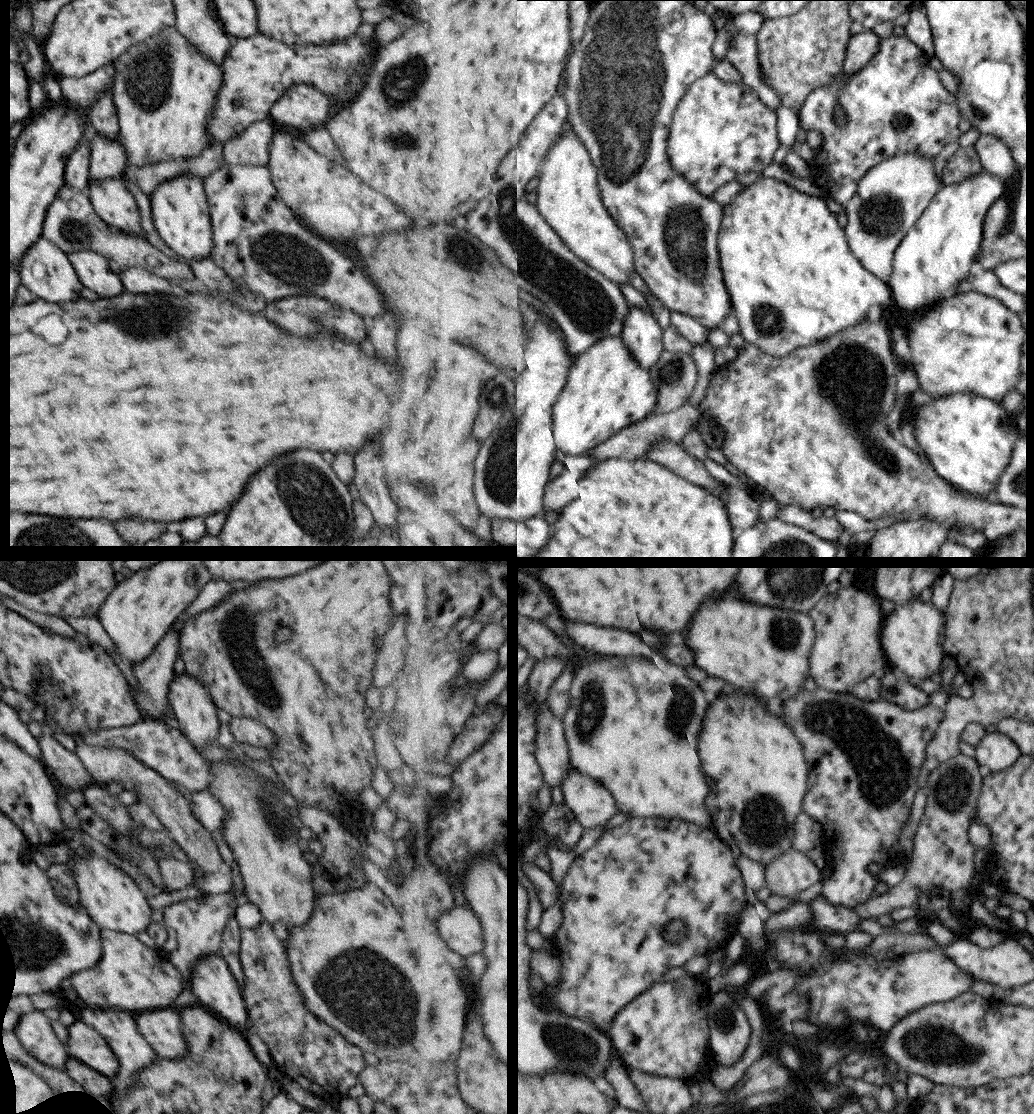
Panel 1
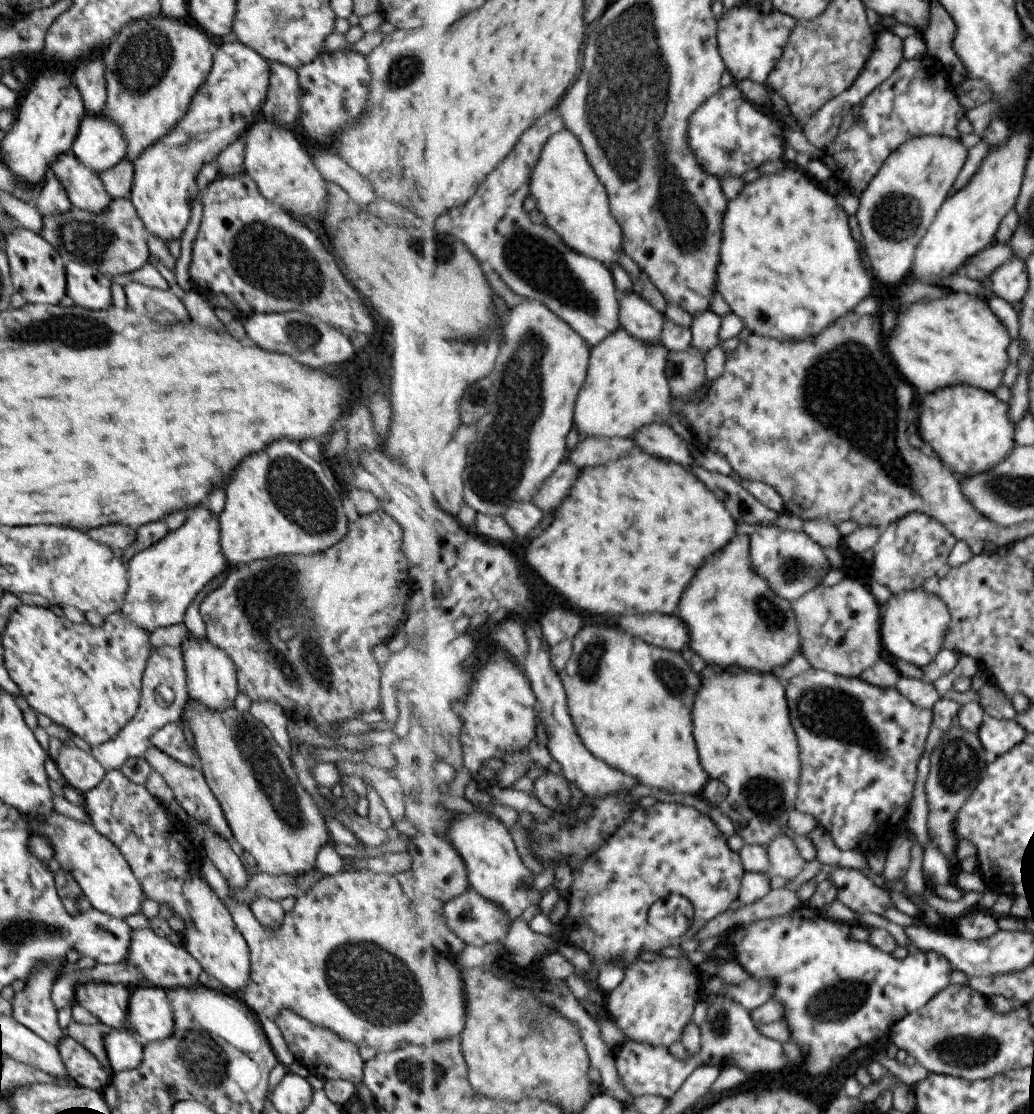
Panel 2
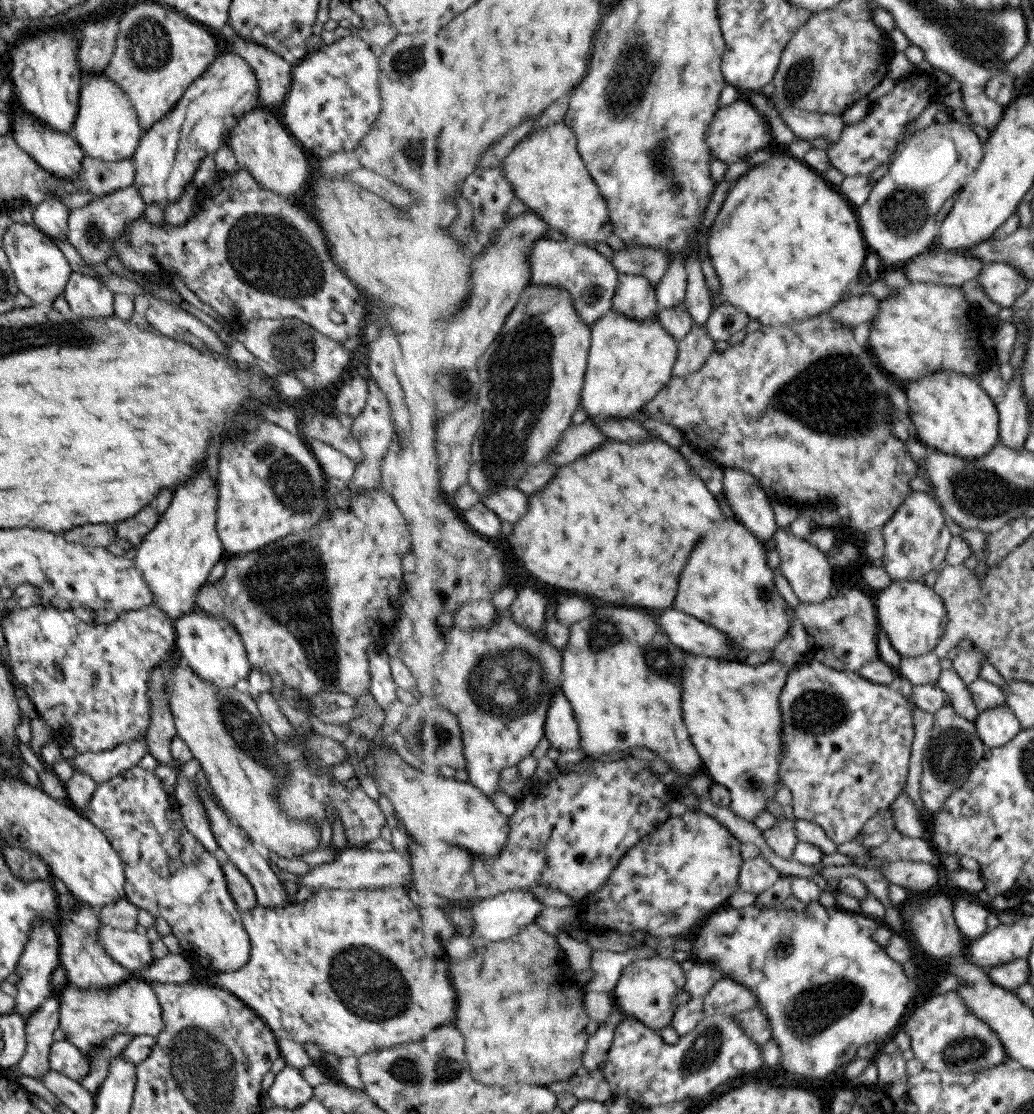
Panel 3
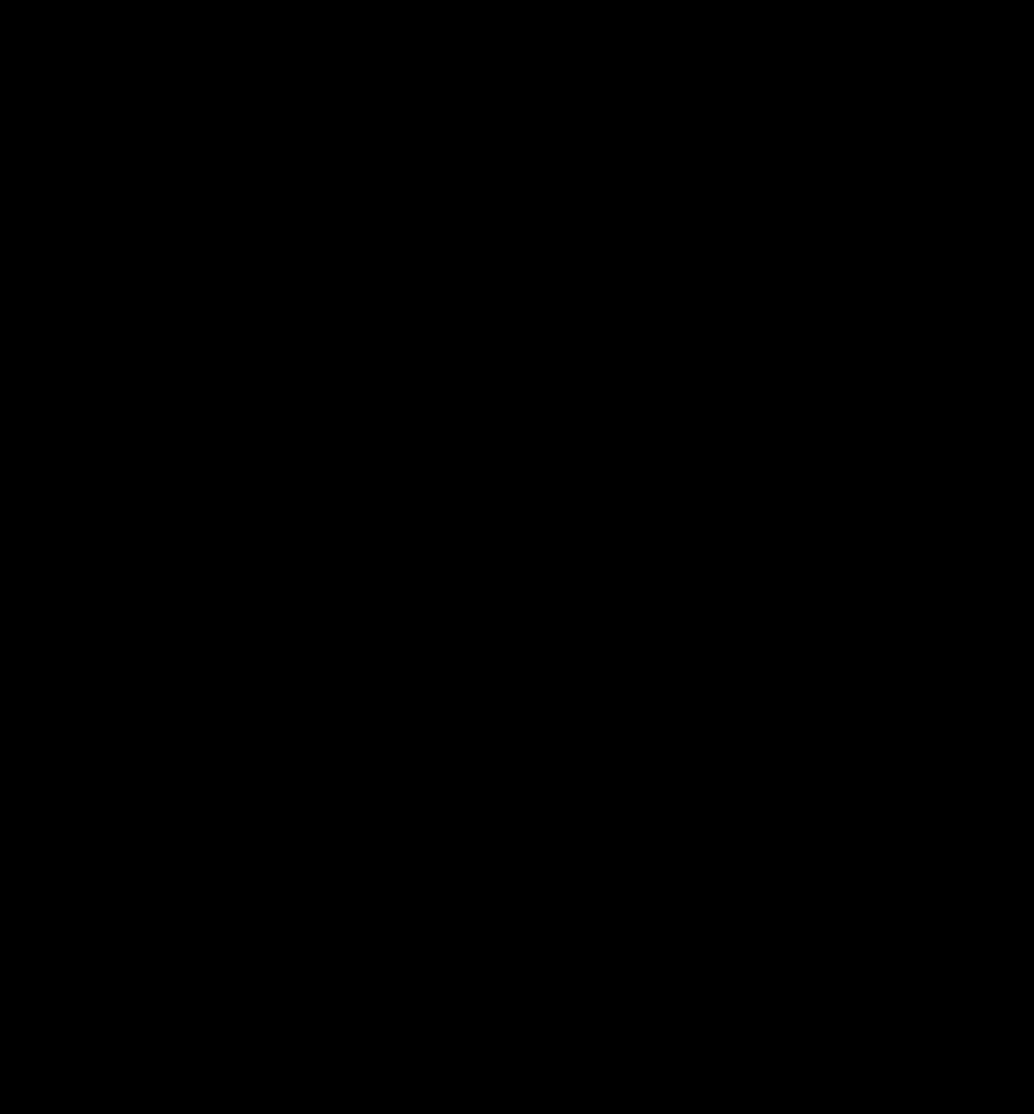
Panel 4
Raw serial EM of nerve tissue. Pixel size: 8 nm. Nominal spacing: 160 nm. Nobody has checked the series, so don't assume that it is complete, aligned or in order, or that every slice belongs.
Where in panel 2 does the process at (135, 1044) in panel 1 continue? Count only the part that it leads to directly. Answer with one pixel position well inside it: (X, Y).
(108, 1004)

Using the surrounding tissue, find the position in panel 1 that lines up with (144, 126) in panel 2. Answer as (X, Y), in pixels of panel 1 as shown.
(156, 121)

